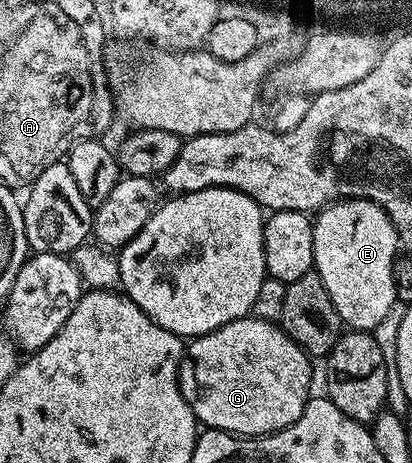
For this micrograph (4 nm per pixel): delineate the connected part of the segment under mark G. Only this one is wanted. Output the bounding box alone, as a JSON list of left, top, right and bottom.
[182,317,312,437]

